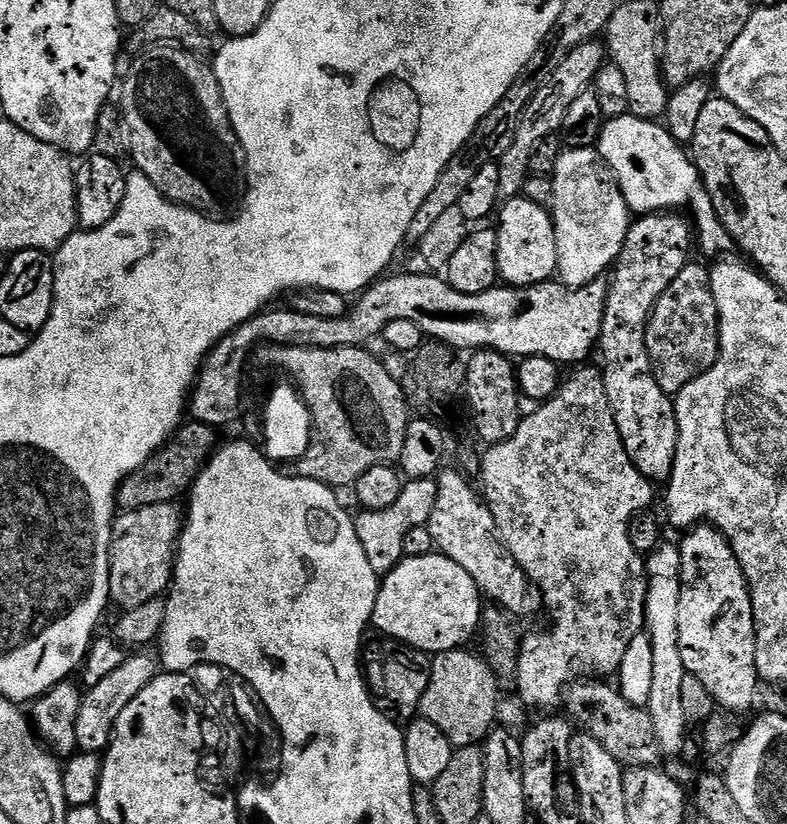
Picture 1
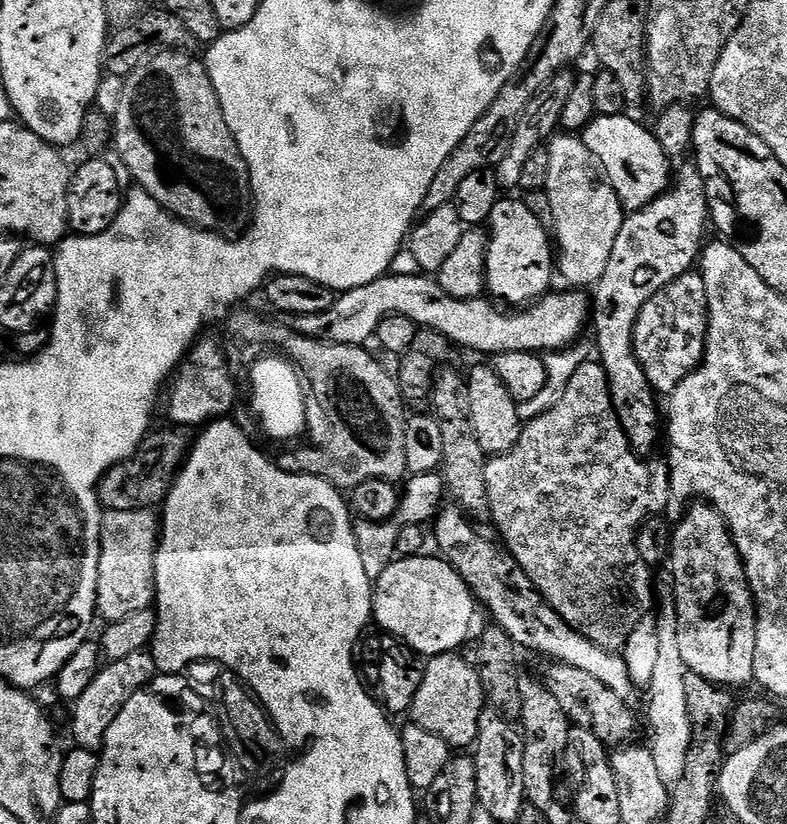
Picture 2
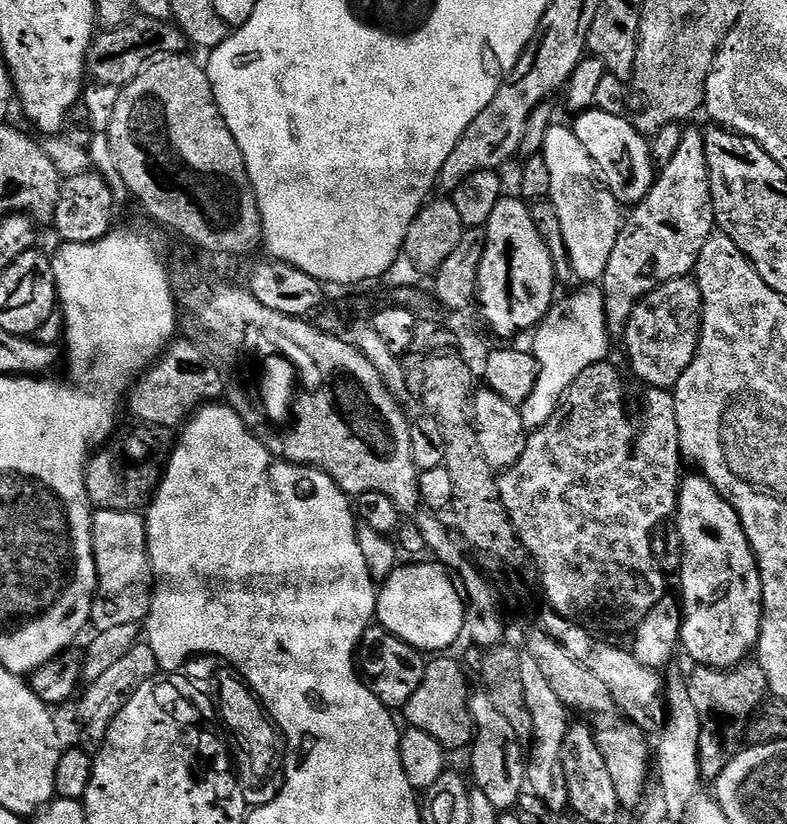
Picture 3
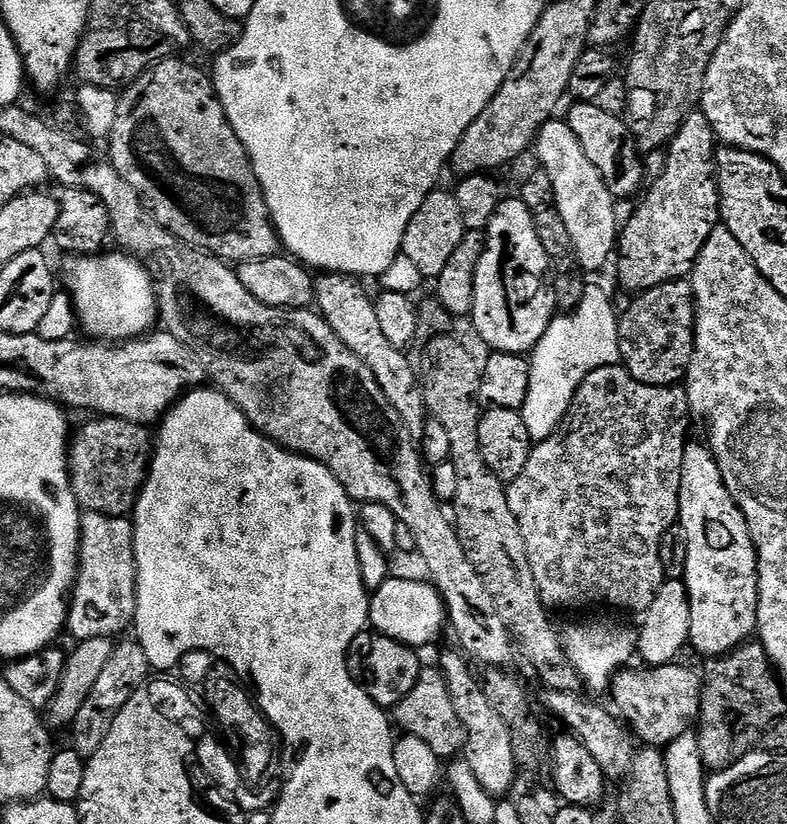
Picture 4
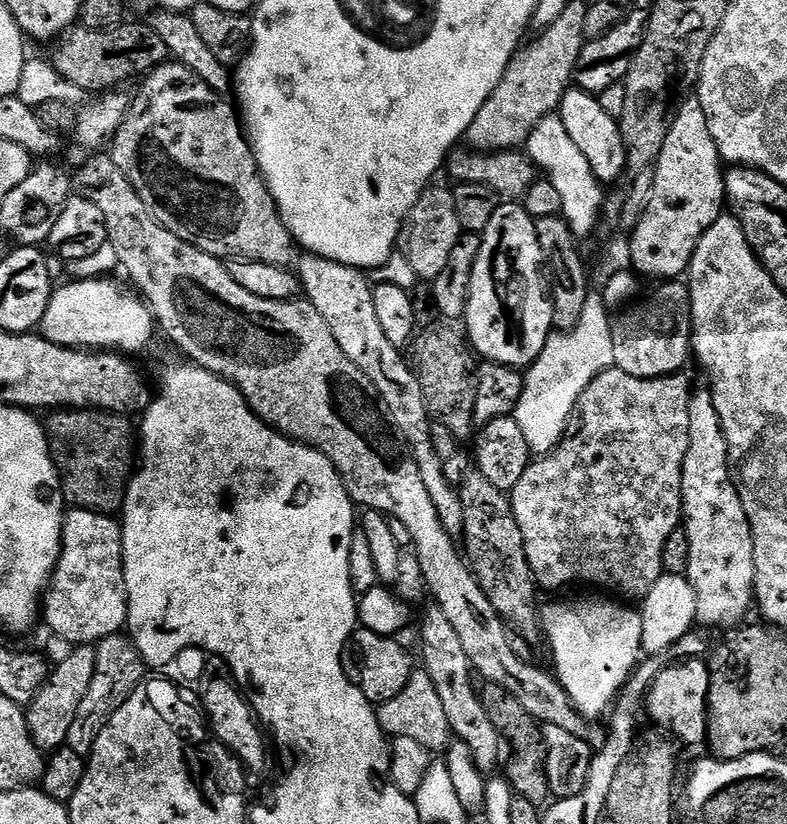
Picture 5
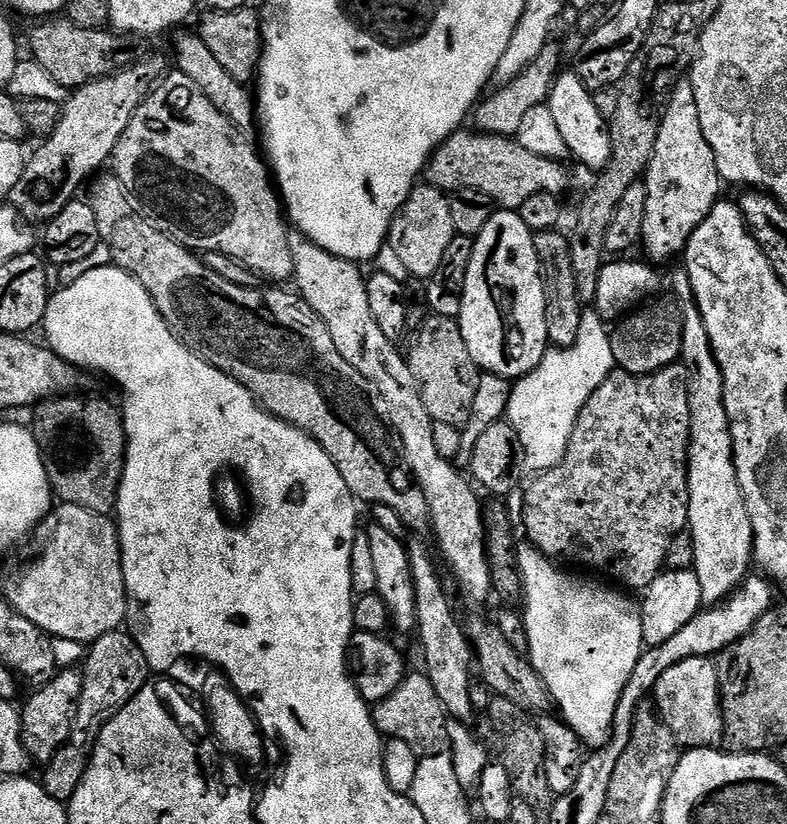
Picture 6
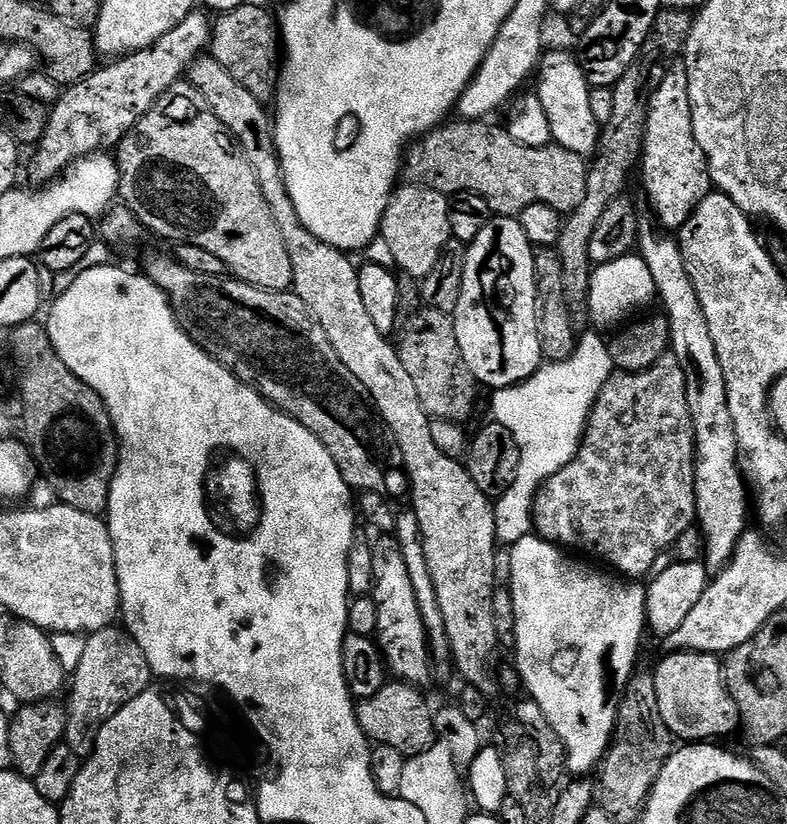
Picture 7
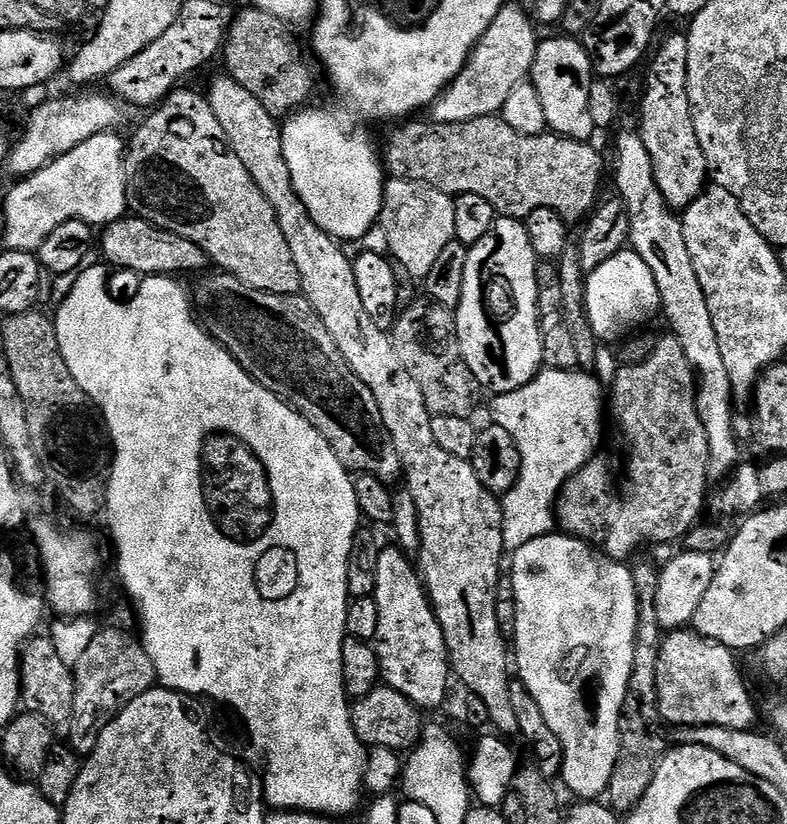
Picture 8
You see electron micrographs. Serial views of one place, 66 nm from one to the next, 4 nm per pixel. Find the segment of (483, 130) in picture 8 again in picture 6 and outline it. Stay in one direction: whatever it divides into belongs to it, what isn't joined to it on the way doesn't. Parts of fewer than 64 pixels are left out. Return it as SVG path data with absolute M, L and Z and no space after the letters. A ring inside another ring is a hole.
M461 130L436 148L428 160L423 179L439 192L451 194L462 190L478 190L492 199L500 210L519 210L522 202L534 194L545 192L563 197L568 188L568 172L558 160L530 154L516 139L479 130Z

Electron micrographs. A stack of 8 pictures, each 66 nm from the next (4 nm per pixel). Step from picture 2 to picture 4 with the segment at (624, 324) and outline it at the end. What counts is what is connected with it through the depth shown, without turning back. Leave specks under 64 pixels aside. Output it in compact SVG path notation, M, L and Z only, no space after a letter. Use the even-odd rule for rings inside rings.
M693 110L683 122L680 128L676 131L675 136L672 137L670 143L667 145L666 151L668 157L666 158L666 170L663 171L662 178L654 181L647 189L648 197L640 204L640 209L633 214L628 220L628 225L623 225L622 231L618 236L618 255L615 257L614 265L616 264L616 276L620 279L620 284L626 291L632 292L631 294L639 294L650 290L659 284L665 284L671 280L683 280L691 277L692 268L696 265L698 254L702 250L702 246L706 246L706 238L710 238L710 234L721 223L720 219L720 190L716 186L716 150L718 141L716 133L712 131L710 122L705 118L703 111Z

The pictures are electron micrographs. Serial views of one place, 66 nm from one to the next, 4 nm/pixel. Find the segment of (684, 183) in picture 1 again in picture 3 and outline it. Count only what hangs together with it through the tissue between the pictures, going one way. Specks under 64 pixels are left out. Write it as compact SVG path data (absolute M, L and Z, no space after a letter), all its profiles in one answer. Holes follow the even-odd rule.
M597 108L579 113L575 117L574 131L578 142L586 146L586 154L594 158L597 169L607 184L610 194L622 206L635 206L646 198L656 180L658 169L652 162L649 152L649 141L635 123L624 116L606 114Z

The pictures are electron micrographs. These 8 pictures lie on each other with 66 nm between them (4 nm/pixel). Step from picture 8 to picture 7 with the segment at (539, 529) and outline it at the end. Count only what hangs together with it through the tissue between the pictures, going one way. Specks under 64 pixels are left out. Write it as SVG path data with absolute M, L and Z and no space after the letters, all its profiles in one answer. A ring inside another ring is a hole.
M599 331L588 332L576 341L576 349L569 360L545 363L534 375L513 388L502 388L495 393L492 412L495 423L506 426L518 442L520 461L518 478L504 496L495 501L496 539L501 545L511 546L522 538L533 535L536 495L548 480L580 453L588 416L604 383L614 375L612 353Z

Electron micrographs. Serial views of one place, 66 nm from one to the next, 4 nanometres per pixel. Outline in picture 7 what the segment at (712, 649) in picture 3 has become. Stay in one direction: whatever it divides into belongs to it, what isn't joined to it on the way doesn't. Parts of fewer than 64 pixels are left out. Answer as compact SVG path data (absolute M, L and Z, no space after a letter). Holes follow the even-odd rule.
M648 222L641 223L638 254L646 262L646 266L650 266L650 274L654 274L658 300L659 303L664 303L663 311L668 317L668 325L672 330L671 351L679 358L680 365L684 367L684 373L688 379L686 398L690 402L690 414L694 422L694 438L696 439L696 518L698 528L708 535L704 540L705 558L703 559L709 569L720 570L735 556L736 548L749 527L750 492L746 487L744 473L740 470L738 438L734 434L734 418L730 418L730 402L726 394L726 374L722 370L722 362L718 360L718 350L714 344L714 338L711 337L710 326L700 305L696 287L688 273L688 263L684 261L681 245L679 243L676 245L668 236L671 235L659 227L651 228Z

